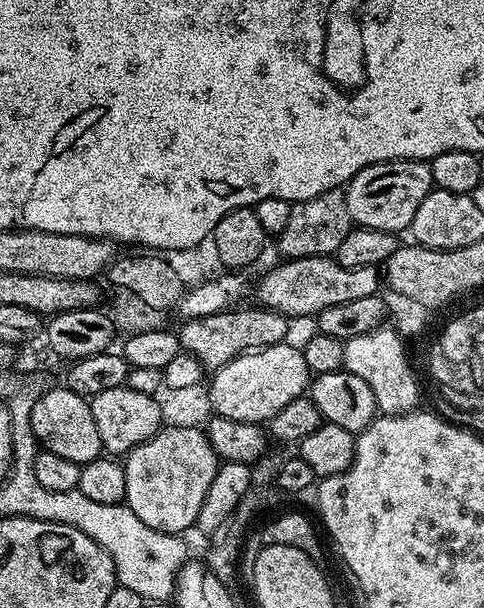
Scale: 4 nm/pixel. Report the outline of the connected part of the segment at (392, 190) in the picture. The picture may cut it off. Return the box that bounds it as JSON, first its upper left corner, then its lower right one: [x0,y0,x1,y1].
[347,161,433,235]

